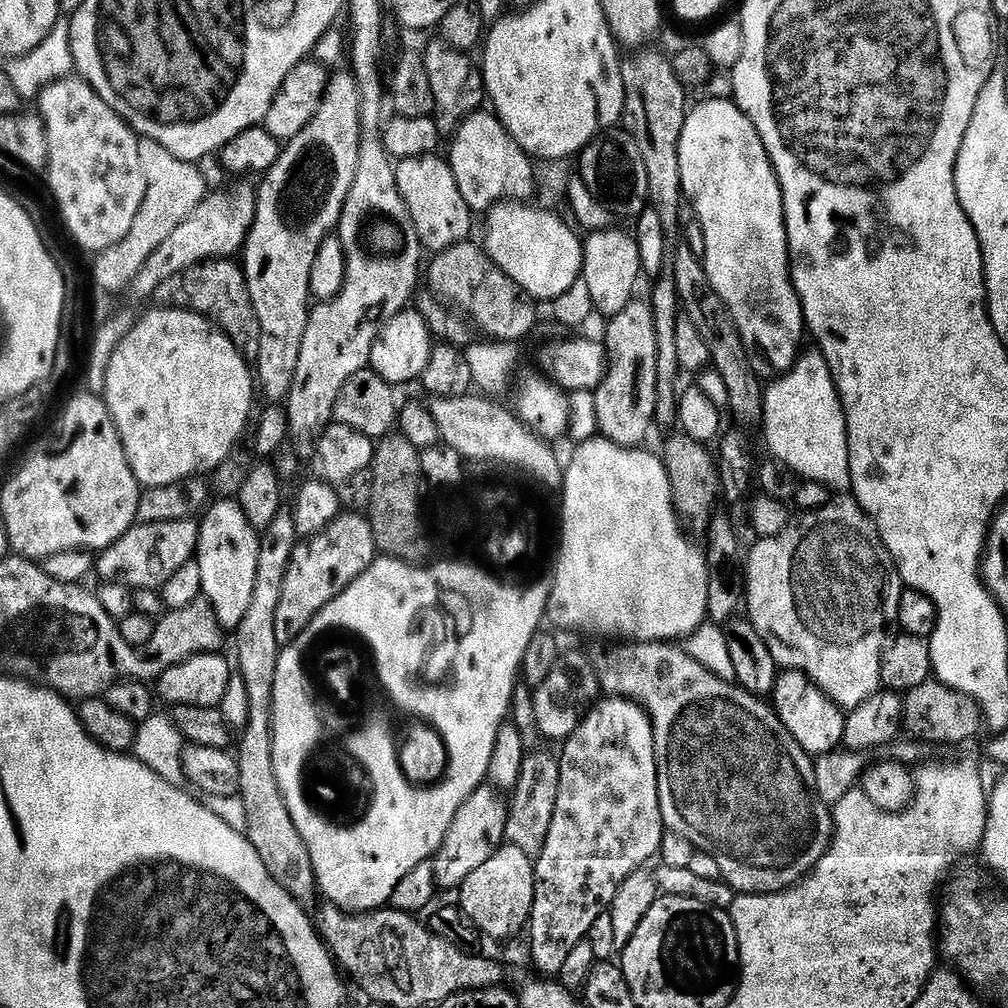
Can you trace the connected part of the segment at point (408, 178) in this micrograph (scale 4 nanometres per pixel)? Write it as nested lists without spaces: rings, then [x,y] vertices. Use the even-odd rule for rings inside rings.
[[[433,154],[399,161],[396,164],[396,181],[425,249],[439,250],[469,239],[468,231],[472,228],[474,212],[469,208],[466,198],[462,198],[454,170],[443,155]]]

